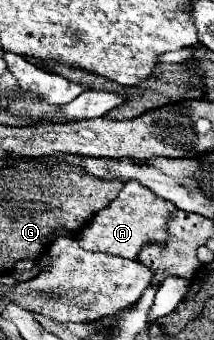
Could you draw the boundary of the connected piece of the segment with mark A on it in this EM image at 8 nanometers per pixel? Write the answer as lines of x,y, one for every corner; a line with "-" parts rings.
129,181
125,187
119,191
119,195
111,201
111,205
103,207
93,221
83,229
79,235
79,245
85,251
103,251
111,255
121,255
129,259
137,259
141,249
149,243
157,245
167,245
169,235
167,235
167,225
171,223
171,213
177,207
171,201
165,201
151,193
147,187

